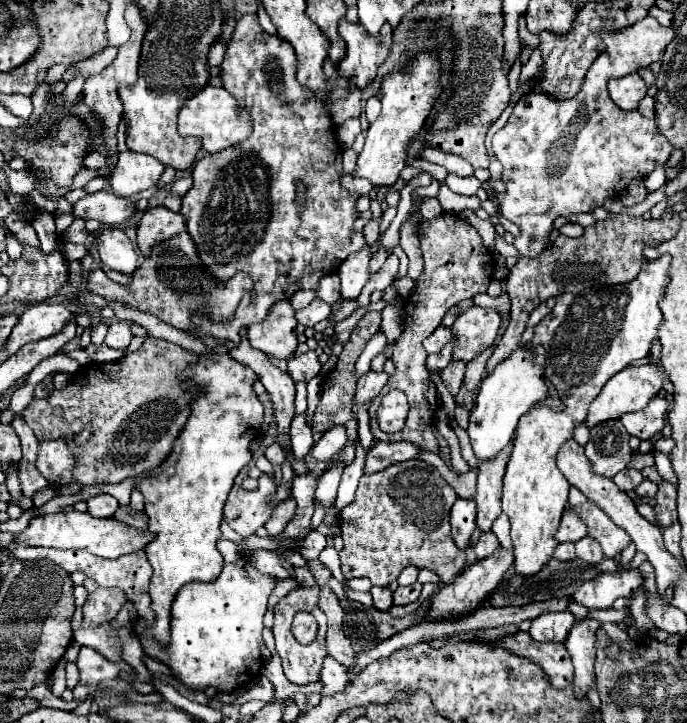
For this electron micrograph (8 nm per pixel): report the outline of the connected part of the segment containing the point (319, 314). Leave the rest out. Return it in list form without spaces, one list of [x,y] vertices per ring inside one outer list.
[[[314,298],[306,308],[296,312],[296,320],[304,326],[314,326],[314,324],[326,320],[328,314],[330,314],[330,304],[322,302],[320,298]]]

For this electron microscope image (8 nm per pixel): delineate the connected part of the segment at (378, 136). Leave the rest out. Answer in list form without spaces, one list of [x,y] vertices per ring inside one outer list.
[[[420,54],[408,70],[392,72],[384,76],[380,88],[382,112],[366,130],[364,150],[358,154],[356,168],[352,172],[354,178],[366,178],[376,188],[392,186],[398,180],[402,166],[406,164],[406,146],[420,132],[424,120],[428,118],[434,98],[440,94],[440,78],[438,78],[438,62],[428,62],[428,54]]]

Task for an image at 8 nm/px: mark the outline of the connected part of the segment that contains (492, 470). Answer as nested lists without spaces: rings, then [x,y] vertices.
[[[508,444],[494,460],[478,464],[478,490],[476,490],[476,508],[478,518],[476,526],[480,532],[490,532],[492,522],[500,516],[500,494],[502,494],[502,478],[506,470],[506,462],[510,456],[512,444]]]

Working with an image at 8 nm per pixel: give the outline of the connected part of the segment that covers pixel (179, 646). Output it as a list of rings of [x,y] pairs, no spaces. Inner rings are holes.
[[[242,556],[232,564],[224,564],[216,582],[182,586],[172,604],[170,646],[158,650],[152,638],[144,638],[142,646],[146,654],[168,664],[188,688],[204,690],[206,686],[214,686],[218,692],[234,692],[254,684],[262,670],[262,618],[274,584],[272,574],[262,574]]]

